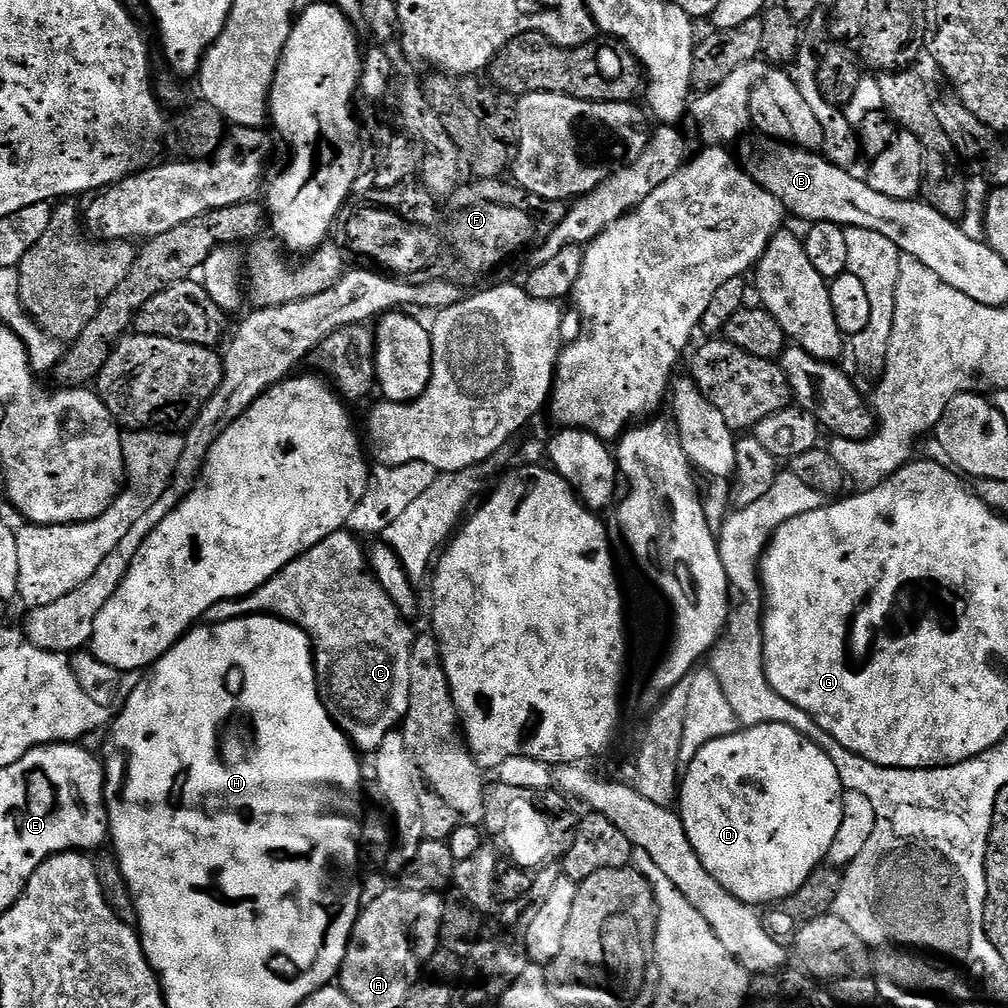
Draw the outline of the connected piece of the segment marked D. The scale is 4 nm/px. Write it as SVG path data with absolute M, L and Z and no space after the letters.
M759 724L753 728L741 727L739 731L729 736L718 737L698 750L697 756L690 762L688 768L683 769L682 779L678 785L678 815L684 824L686 838L690 838L690 846L694 846L702 866L706 866L708 873L743 904L761 906L760 904L768 904L771 900L782 902L787 896L792 896L804 885L808 875L821 867L822 861L827 857L830 842L834 842L834 834L838 834L842 810L841 795L842 785L834 762L830 762L827 754L818 746L814 746L810 738L798 734L798 730L790 730L790 726Z

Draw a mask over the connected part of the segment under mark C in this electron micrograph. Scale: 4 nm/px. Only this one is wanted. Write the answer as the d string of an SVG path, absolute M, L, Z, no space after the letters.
M348 530L330 534L322 542L291 560L282 571L274 574L274 578L270 578L249 596L223 600L210 606L203 619L210 624L221 624L227 620L237 620L240 616L263 614L298 625L312 644L316 681L320 684L320 696L324 699L326 710L361 753L372 754L378 746L382 746L382 738L386 738L386 734L397 731L408 712L414 631L404 621L405 613L376 580L369 557L360 549L359 542L361 543Z

